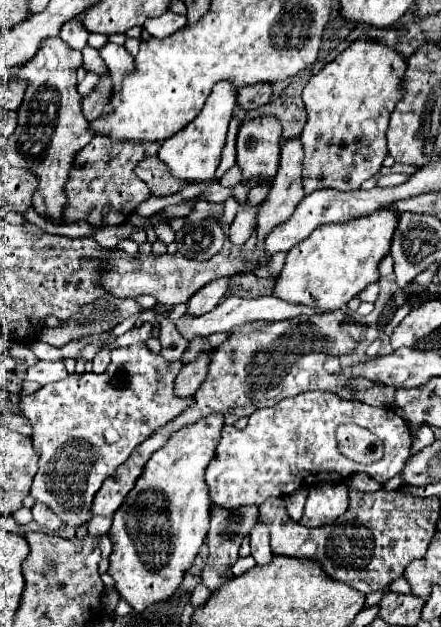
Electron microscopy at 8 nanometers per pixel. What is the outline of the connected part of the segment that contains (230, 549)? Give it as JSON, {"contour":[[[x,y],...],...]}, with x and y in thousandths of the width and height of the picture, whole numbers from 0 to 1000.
{"contour":[[[481,809],[476,812],[476,844],[467,853],[467,869],[472,869],[472,895],[463,901],[458,911],[458,930],[476,936],[476,943],[485,943],[490,936],[499,936],[503,930],[512,930],[517,923],[526,923],[531,917],[522,914],[531,895],[540,892],[540,876],[544,876],[544,863],[553,853],[562,853],[576,837],[585,831],[585,812],[580,809],[544,809],[544,815],[512,815],[503,809]]]}

